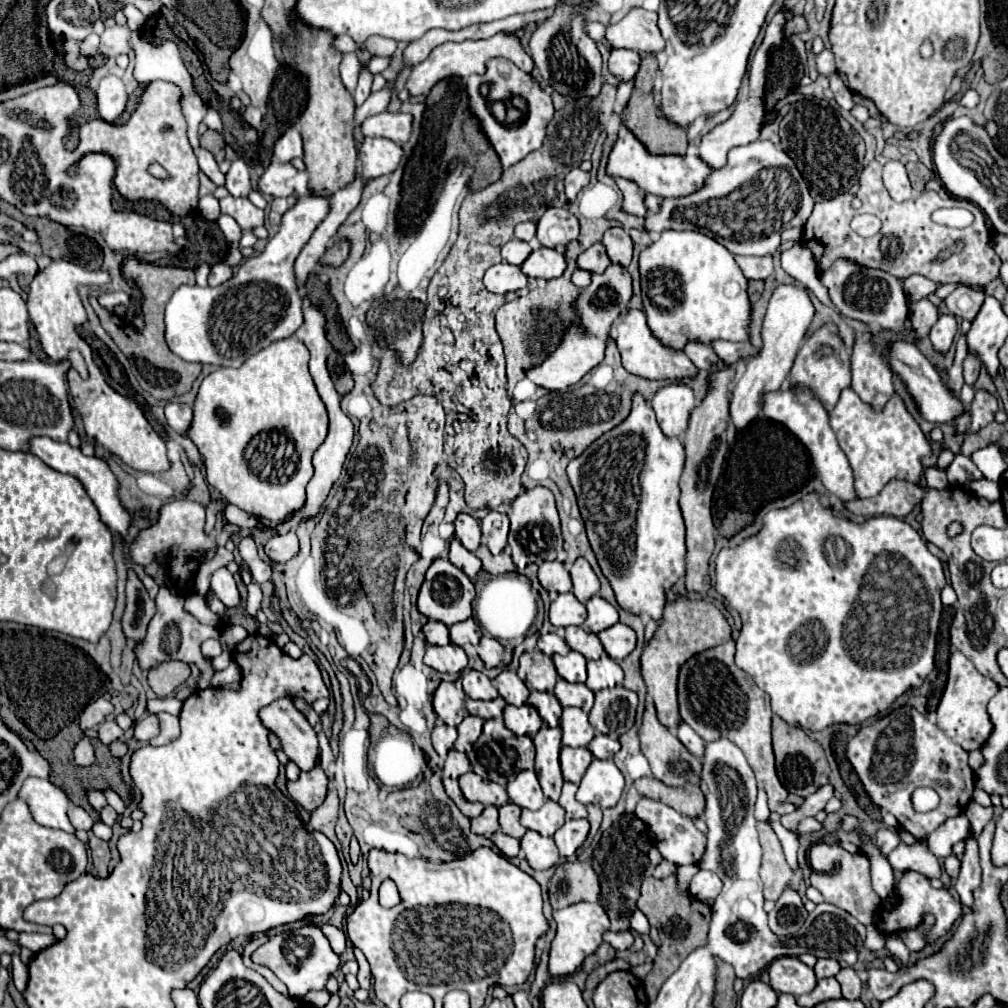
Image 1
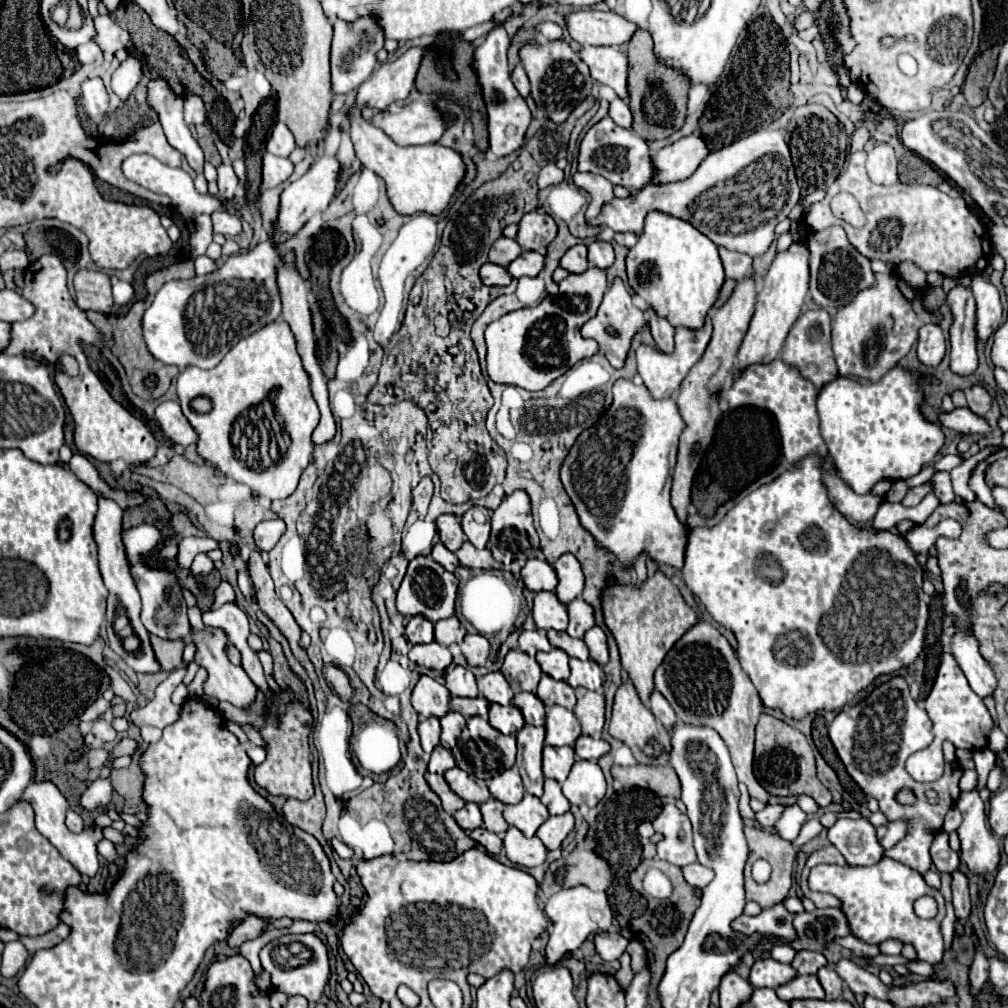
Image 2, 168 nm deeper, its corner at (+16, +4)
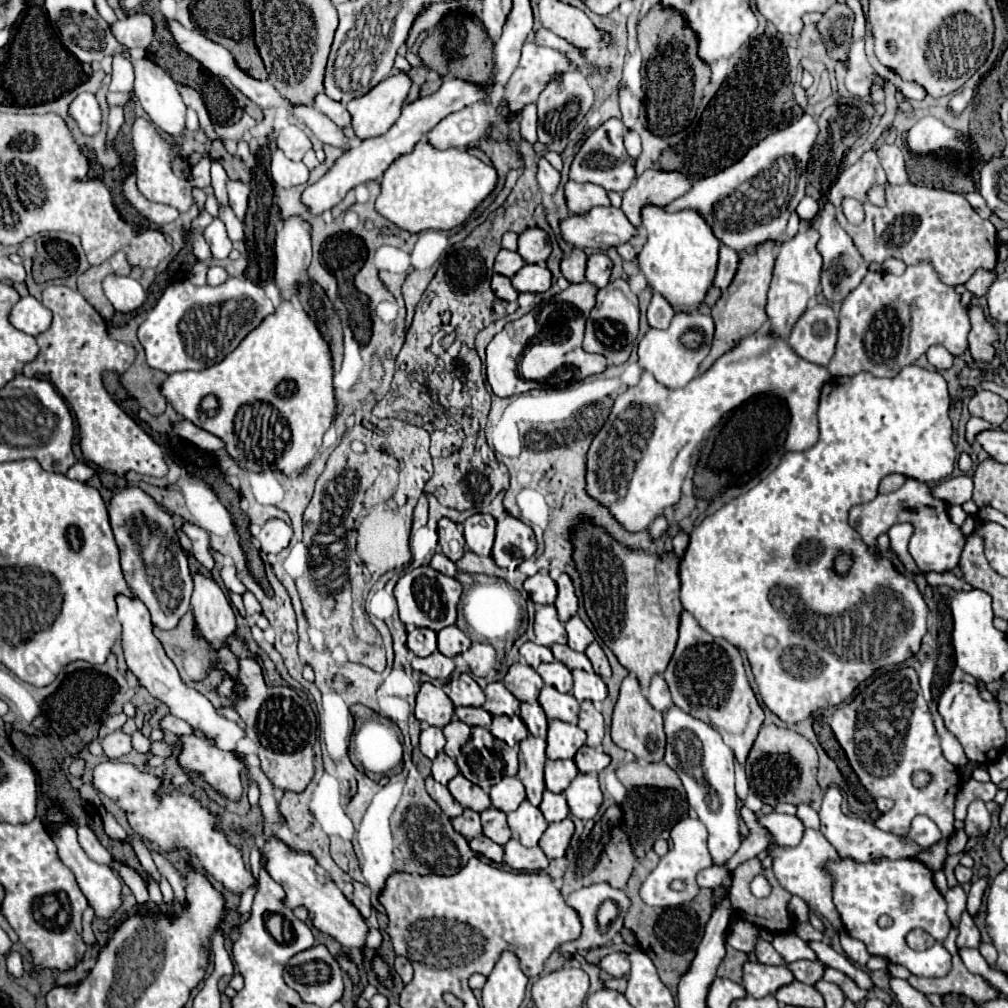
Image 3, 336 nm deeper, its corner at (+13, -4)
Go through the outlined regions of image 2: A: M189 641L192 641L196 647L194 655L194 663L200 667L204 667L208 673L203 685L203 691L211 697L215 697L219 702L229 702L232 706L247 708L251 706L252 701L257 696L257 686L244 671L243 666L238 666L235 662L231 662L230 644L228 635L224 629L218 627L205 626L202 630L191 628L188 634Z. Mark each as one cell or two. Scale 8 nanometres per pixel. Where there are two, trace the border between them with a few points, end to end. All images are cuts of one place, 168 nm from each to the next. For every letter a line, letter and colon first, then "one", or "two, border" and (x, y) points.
A: one

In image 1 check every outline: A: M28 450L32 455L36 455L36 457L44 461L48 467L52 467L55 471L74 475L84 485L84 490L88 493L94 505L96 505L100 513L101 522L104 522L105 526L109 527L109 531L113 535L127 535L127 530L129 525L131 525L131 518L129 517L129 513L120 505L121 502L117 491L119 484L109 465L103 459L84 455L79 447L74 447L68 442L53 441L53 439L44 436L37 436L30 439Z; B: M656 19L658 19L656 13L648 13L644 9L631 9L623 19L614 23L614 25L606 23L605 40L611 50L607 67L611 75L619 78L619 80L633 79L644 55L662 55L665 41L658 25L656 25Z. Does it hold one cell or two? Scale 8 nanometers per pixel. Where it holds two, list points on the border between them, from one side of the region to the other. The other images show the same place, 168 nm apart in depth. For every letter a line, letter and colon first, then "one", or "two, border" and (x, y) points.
A: one
B: two, border (611, 50), (621, 47), (630, 48), (636, 50), (642, 56)

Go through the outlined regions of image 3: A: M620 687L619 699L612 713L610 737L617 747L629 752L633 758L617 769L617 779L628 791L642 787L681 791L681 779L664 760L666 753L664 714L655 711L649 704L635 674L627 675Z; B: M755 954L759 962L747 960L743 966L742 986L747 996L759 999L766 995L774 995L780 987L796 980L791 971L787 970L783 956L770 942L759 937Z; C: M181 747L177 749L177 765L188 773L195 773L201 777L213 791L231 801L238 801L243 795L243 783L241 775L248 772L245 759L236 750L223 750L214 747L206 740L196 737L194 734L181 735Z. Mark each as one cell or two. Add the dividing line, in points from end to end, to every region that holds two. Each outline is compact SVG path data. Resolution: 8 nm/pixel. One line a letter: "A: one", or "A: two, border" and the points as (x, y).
A: two, border (632, 758), (647, 762), (663, 760)
B: two, border (759, 962), (771, 965), (785, 965)
C: one

